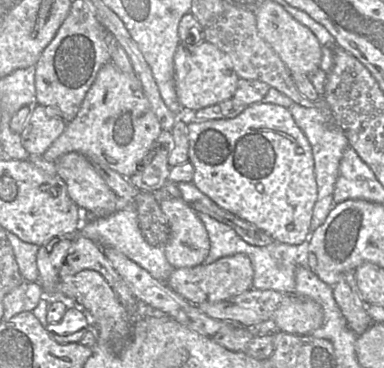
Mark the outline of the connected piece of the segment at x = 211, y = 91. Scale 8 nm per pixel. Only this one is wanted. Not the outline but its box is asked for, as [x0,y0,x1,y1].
[174,41,239,113]

